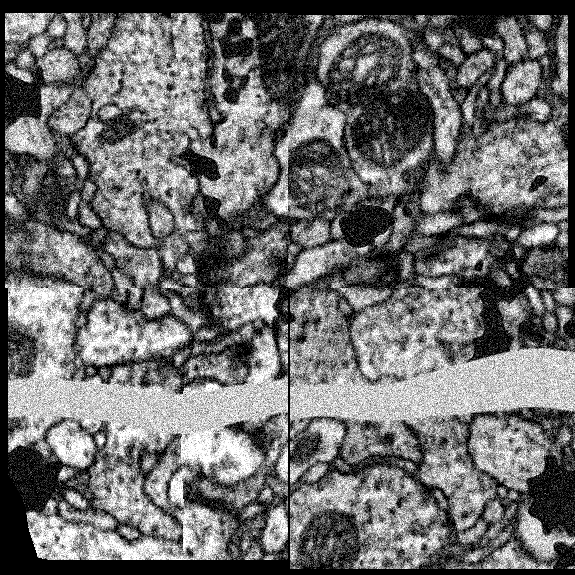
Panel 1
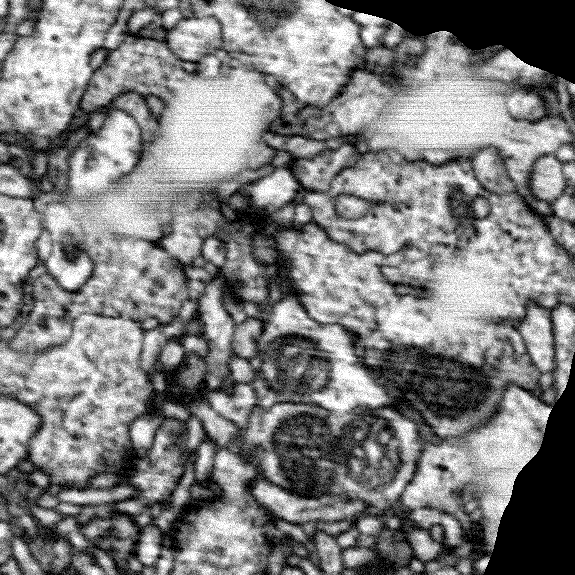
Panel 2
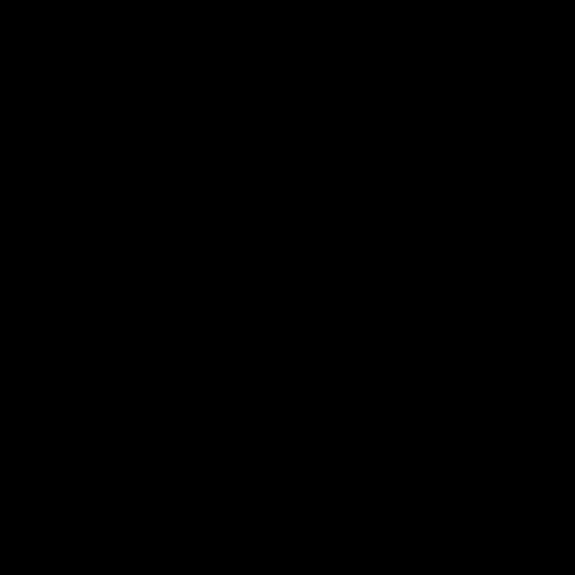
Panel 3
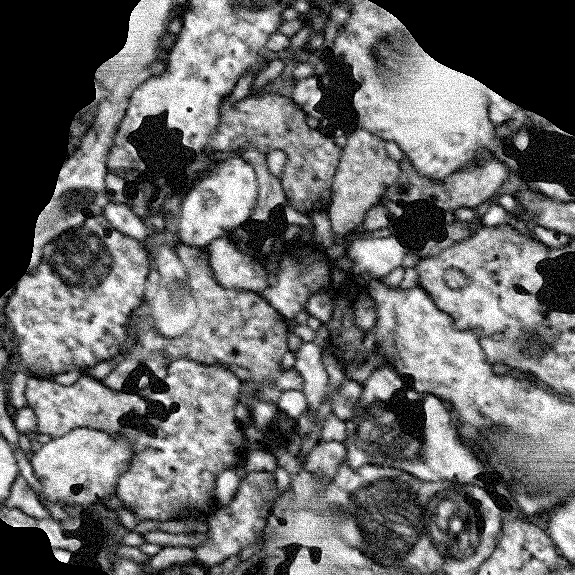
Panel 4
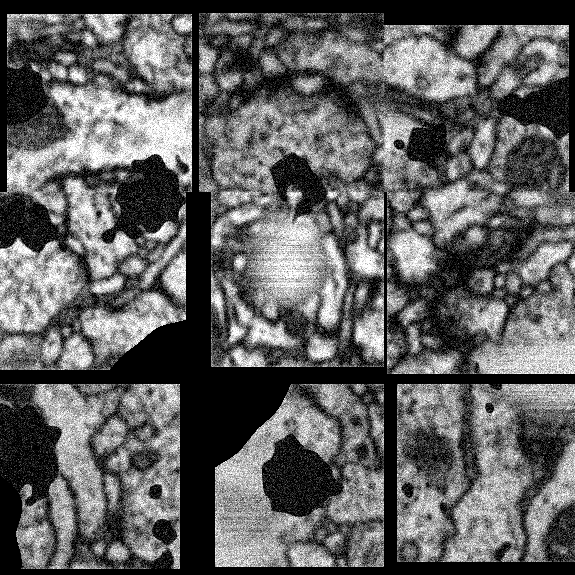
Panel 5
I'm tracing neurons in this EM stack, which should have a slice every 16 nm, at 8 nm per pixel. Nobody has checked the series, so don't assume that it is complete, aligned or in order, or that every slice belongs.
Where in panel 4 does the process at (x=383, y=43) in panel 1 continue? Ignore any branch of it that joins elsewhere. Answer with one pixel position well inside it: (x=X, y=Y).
(x=394, y=525)

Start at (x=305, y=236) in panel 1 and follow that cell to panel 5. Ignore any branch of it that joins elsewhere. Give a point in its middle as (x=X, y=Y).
(x=548, y=216)

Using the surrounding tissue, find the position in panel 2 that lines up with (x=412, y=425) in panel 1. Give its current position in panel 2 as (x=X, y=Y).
(x=48, y=353)

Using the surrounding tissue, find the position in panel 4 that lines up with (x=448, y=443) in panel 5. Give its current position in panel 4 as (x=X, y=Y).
(x=536, y=363)

